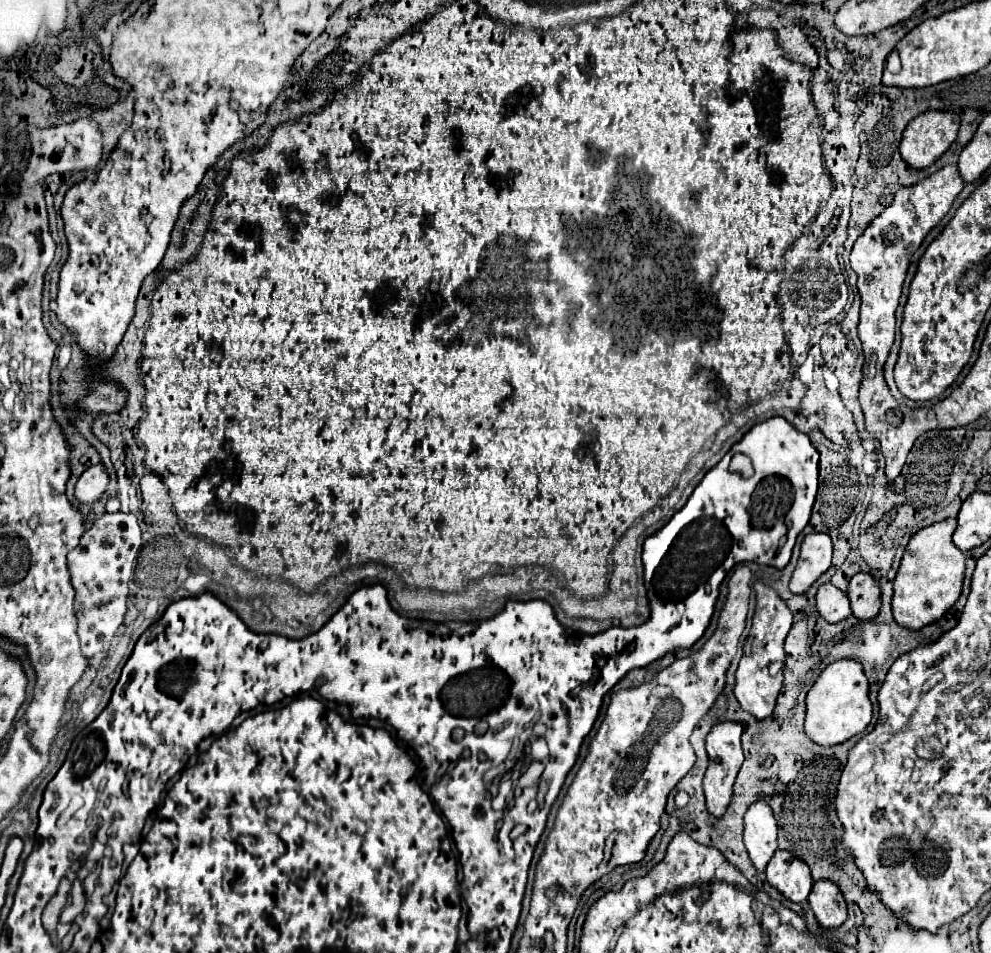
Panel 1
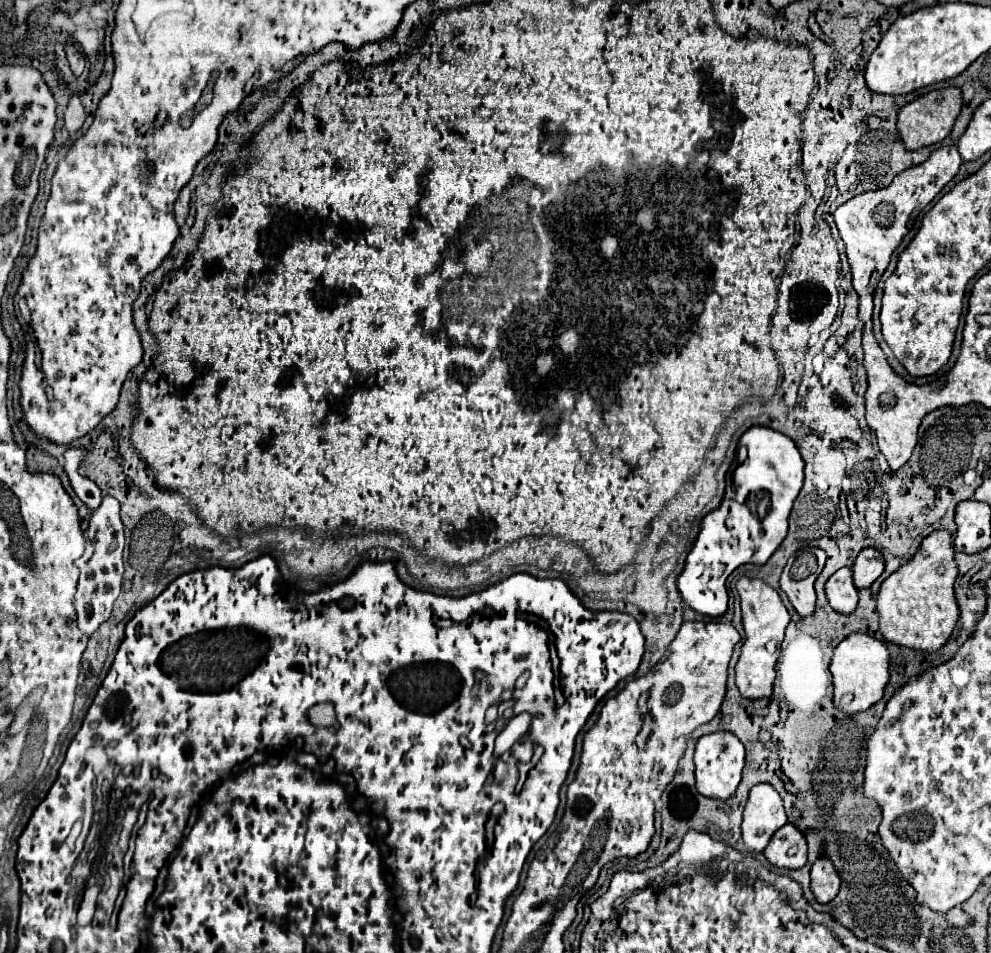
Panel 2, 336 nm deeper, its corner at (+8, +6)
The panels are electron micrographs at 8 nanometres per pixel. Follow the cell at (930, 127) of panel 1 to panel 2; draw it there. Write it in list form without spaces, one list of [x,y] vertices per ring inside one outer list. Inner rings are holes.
[[[941,88],[941,90],[933,90],[909,104],[905,104],[899,112],[899,120],[897,120],[897,130],[903,138],[903,144],[907,150],[917,150],[923,146],[931,146],[931,144],[939,144],[943,142],[951,128],[955,118],[959,116],[959,110],[963,106],[961,100],[961,90],[959,88]]]

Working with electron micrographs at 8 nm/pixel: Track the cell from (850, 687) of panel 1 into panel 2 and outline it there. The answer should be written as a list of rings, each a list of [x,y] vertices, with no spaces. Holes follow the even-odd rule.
[[[849,634],[835,648],[831,658],[831,674],[835,686],[835,708],[845,714],[865,712],[883,698],[883,688],[889,680],[889,652],[881,640],[875,640],[869,634]]]

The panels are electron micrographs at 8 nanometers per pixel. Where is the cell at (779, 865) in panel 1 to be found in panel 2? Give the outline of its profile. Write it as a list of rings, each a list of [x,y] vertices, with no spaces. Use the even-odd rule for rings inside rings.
[[[785,824],[775,832],[763,854],[769,860],[769,864],[777,868],[789,868],[789,870],[803,868],[807,862],[807,842],[793,824]],[[793,846],[797,848],[797,852],[789,856],[789,850]]]

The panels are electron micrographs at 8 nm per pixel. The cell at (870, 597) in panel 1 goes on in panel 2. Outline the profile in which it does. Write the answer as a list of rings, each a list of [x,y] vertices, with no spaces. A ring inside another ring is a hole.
[[[865,548],[859,552],[859,556],[855,558],[851,570],[853,570],[853,582],[855,586],[861,588],[869,588],[883,572],[885,564],[883,564],[883,556],[879,550],[875,548]]]

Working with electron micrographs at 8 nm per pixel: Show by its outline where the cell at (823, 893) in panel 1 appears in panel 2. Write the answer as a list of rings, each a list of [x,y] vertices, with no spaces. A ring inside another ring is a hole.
[[[817,858],[811,866],[811,890],[817,898],[817,902],[827,904],[831,902],[839,892],[839,876],[833,868],[833,864],[827,858]]]

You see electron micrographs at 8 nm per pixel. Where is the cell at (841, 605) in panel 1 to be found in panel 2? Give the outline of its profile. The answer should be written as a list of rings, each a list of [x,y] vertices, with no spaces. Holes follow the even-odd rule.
[[[839,568],[827,582],[825,592],[831,608],[839,614],[851,614],[857,608],[857,588],[853,586],[851,568]]]

